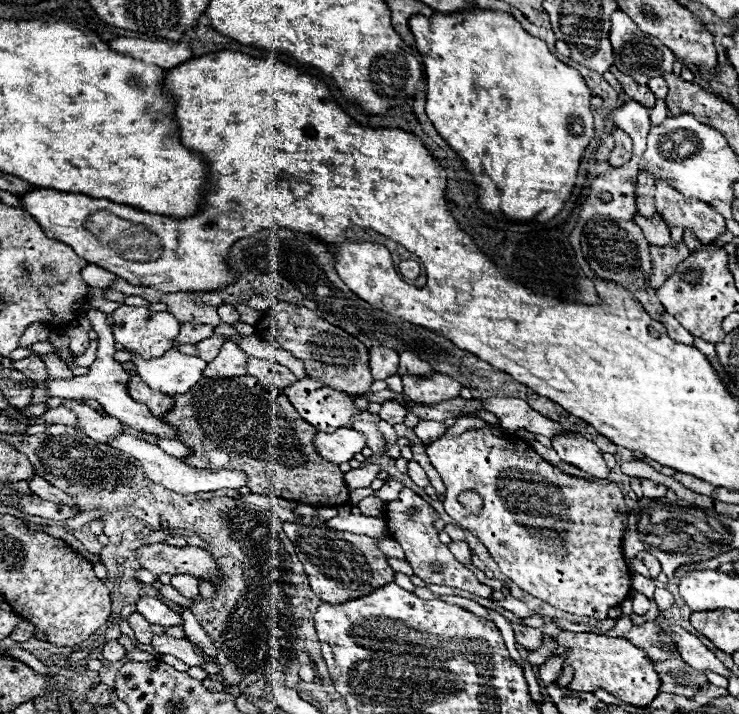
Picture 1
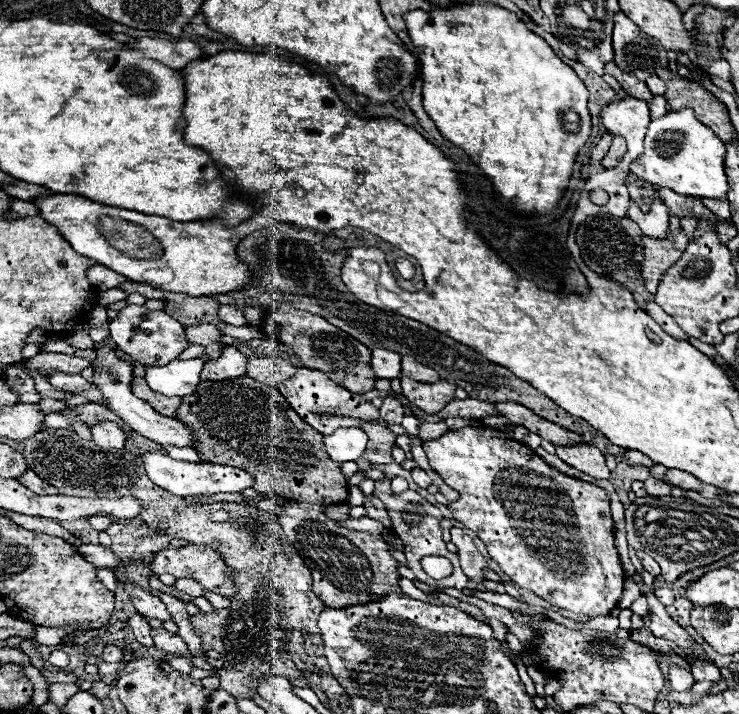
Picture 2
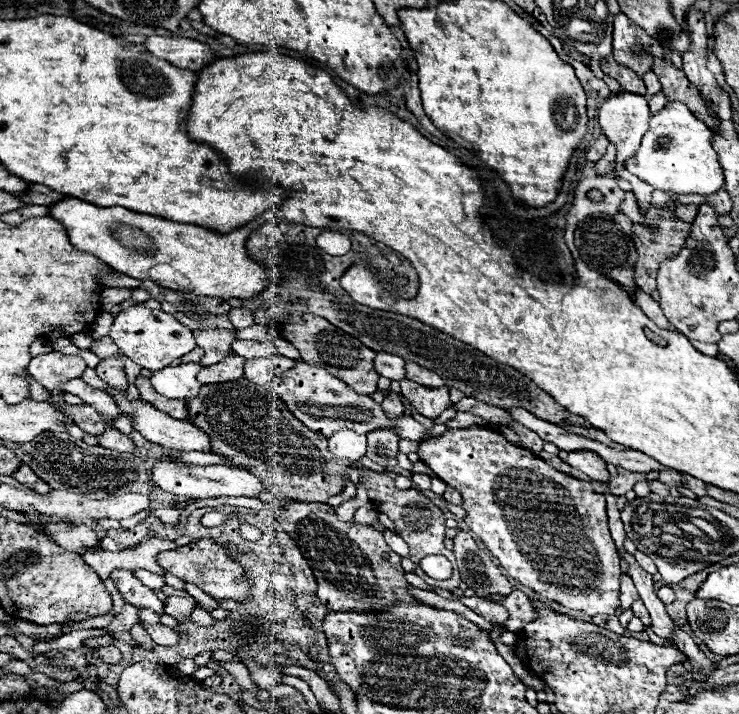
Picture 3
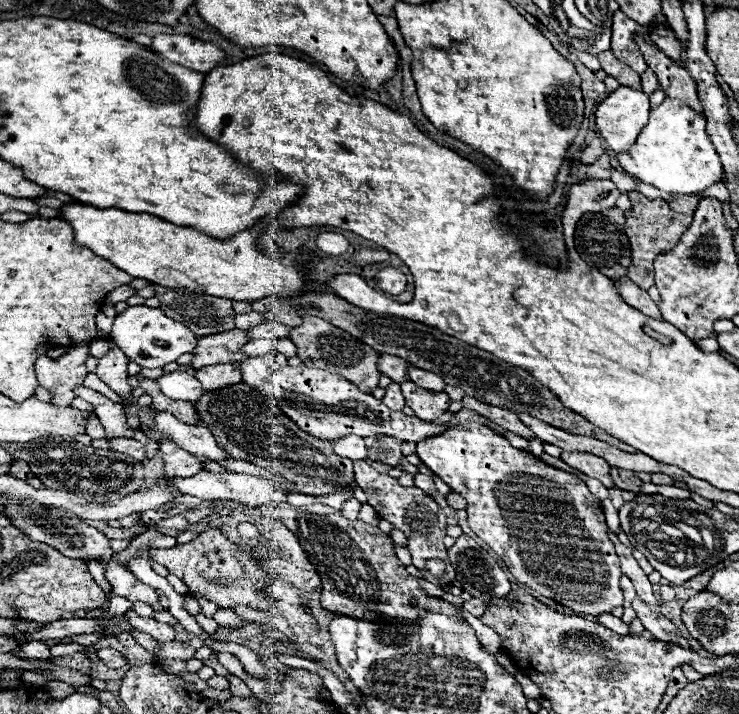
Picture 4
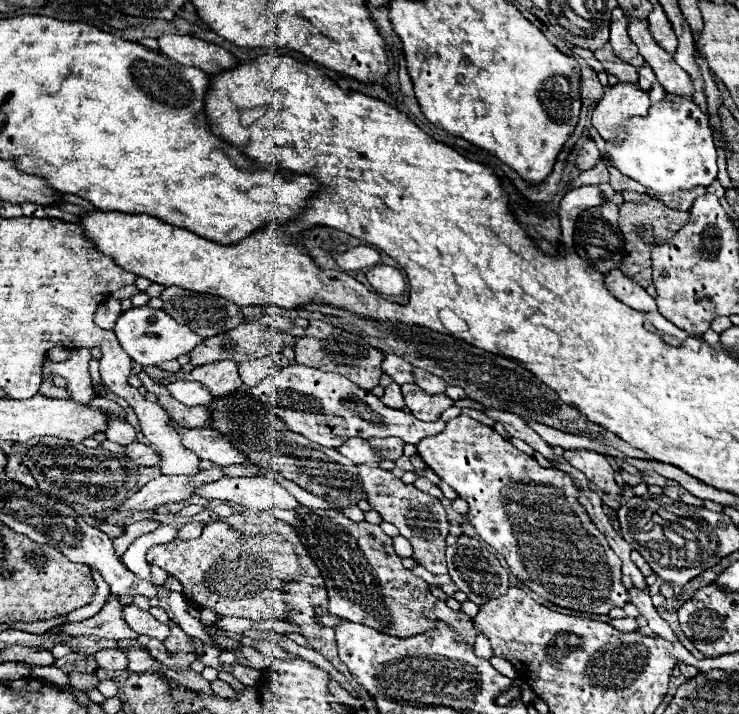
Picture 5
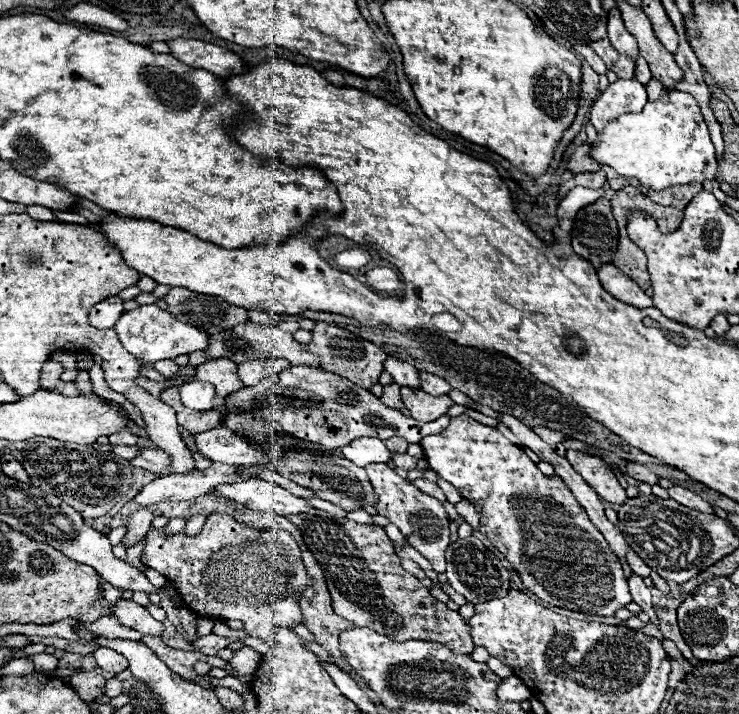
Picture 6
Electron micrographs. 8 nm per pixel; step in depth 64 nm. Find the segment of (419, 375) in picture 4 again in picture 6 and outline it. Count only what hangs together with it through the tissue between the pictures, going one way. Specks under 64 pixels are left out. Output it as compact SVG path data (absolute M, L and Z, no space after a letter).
M420 372L420 380L422 380L420 388L422 388L426 394L432 394L432 396L448 396L450 390L452 390L452 388L448 386L448 382L444 382L442 378L432 376L432 374L428 374L428 372Z

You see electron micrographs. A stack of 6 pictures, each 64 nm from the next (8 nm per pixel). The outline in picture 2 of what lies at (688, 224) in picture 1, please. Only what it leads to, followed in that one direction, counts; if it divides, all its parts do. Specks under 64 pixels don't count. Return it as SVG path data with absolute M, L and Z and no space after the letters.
M658 188L658 194L662 196L664 204L668 206L668 210L670 210L672 214L676 214L676 216L694 214L696 218L706 216L706 218L710 220L710 224L712 224L712 226L716 226L716 224L718 224L718 218L716 218L712 212L708 212L708 210L706 210L698 200L688 198L688 196L680 196L680 194L676 194L676 192L668 190L668 188Z

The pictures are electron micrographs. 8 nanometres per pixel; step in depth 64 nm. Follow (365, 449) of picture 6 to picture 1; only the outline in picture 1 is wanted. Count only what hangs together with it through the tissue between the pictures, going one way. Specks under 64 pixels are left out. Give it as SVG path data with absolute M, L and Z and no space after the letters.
M338 428L332 434L318 432L314 444L322 458L334 464L344 464L354 460L354 456L366 448L366 436L354 428Z

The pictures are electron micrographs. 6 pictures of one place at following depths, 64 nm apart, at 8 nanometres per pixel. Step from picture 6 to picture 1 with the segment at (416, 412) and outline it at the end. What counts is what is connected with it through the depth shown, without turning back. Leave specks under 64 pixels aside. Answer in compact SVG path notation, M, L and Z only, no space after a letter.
M434 374L432 378L418 378L418 376L402 376L404 384L404 394L424 406L436 406L444 400L458 398L462 384L456 382L454 378L448 378L444 374Z

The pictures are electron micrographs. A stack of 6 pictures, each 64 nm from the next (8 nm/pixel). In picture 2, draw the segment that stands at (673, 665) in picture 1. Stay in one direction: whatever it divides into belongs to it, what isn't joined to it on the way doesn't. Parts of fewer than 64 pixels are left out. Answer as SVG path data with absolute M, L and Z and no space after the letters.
M670 666L668 684L672 686L674 692L688 692L692 688L692 684L694 684L692 672L686 670L686 668L680 668L680 666Z

